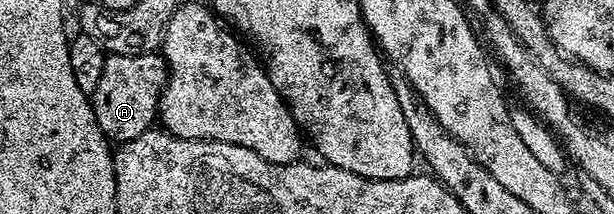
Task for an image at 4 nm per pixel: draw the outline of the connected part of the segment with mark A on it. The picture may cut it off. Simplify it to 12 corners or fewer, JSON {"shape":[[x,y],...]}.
{"shape":[[160,53],[109,54],[91,101],[110,143],[158,121]]}

